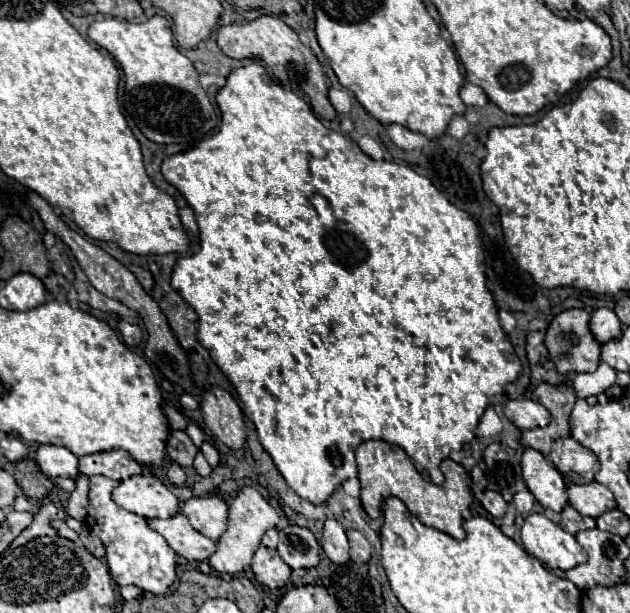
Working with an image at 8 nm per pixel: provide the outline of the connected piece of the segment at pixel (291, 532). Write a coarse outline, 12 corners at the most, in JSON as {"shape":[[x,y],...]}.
{"shape":[[307,527],[279,531],[277,551],[291,569],[319,563],[319,543]]}

